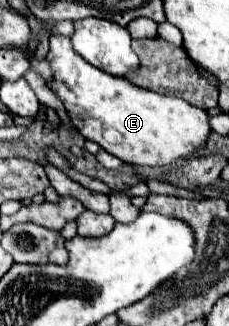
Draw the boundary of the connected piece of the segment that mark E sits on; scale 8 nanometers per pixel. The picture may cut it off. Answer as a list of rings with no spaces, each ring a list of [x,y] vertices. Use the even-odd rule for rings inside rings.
[[[62,35],[50,37],[48,61],[54,71],[54,81],[50,87],[58,95],[58,99],[64,103],[72,125],[78,129],[82,137],[98,143],[104,151],[118,157],[122,163],[150,167],[167,166],[174,163],[176,159],[192,155],[204,147],[206,137],[210,135],[210,123],[208,123],[210,117],[204,109],[194,107],[178,97],[168,97],[168,95],[160,95],[160,93],[136,87],[128,83],[124,77],[112,77],[92,67],[88,61],[84,61],[80,55],[74,53],[70,37],[62,37]]]

